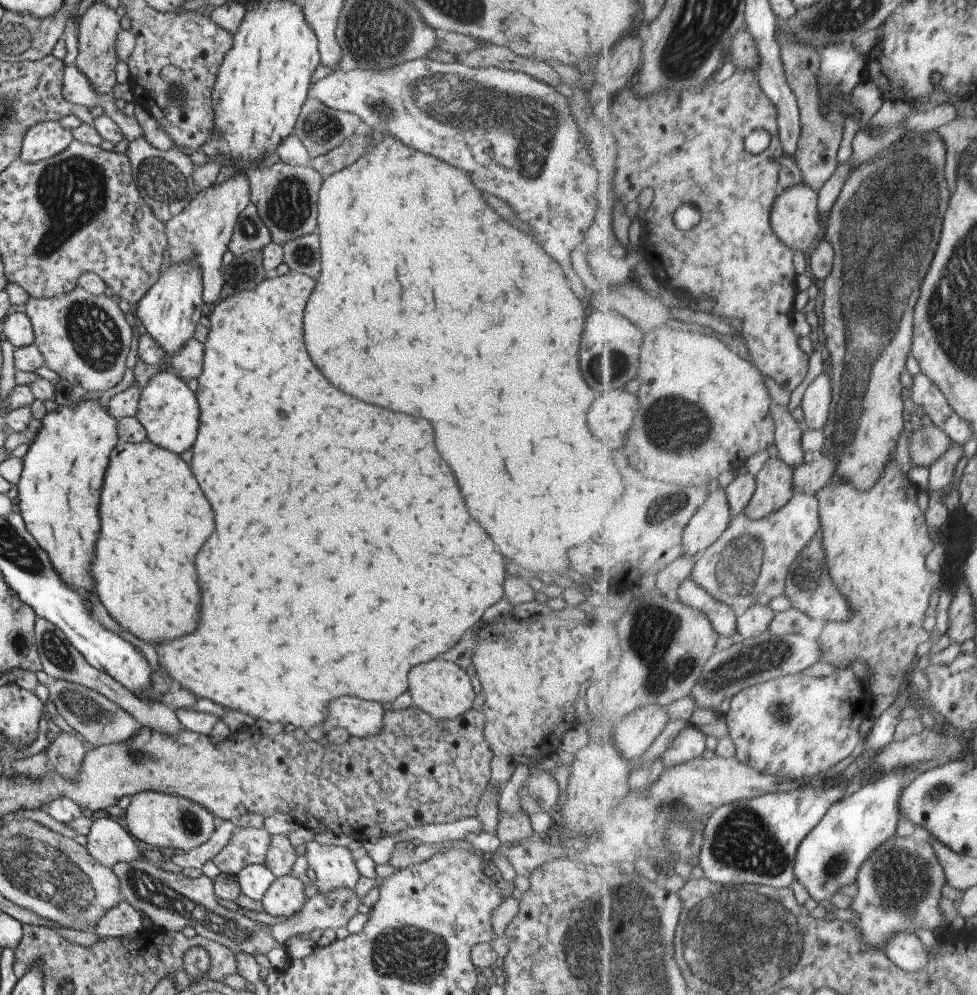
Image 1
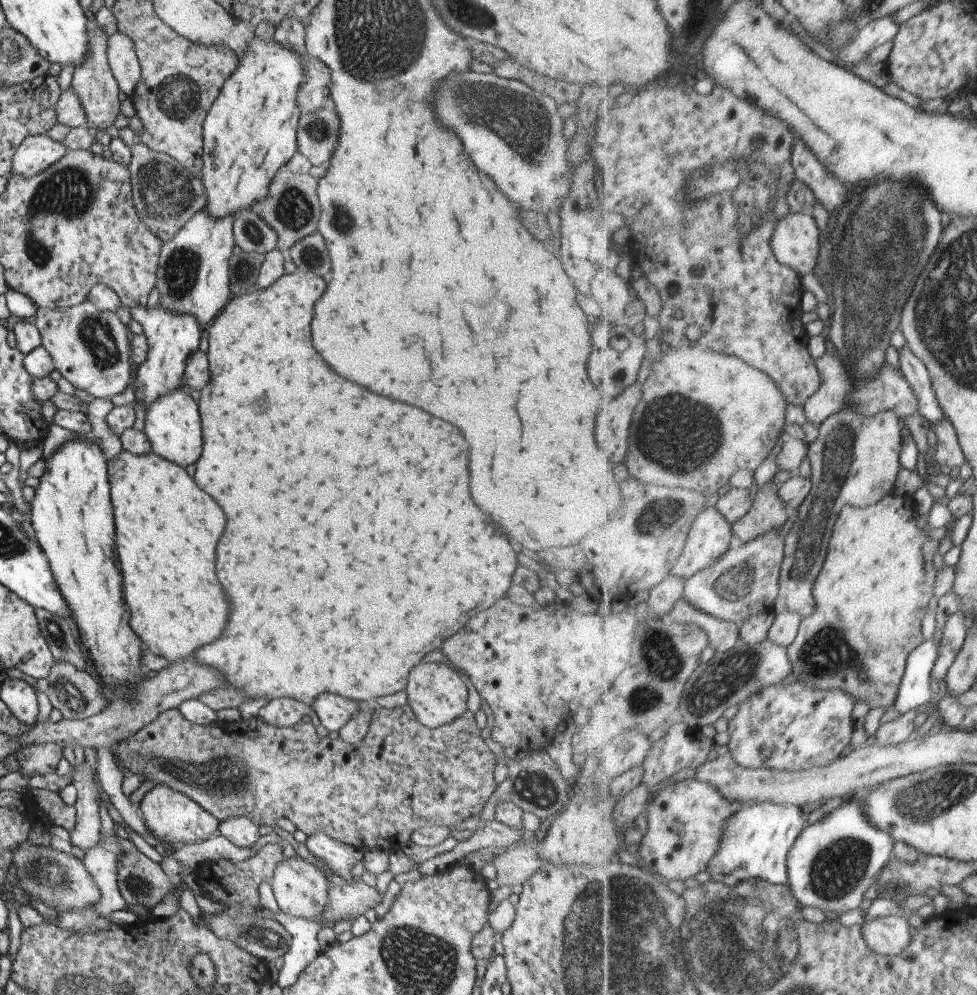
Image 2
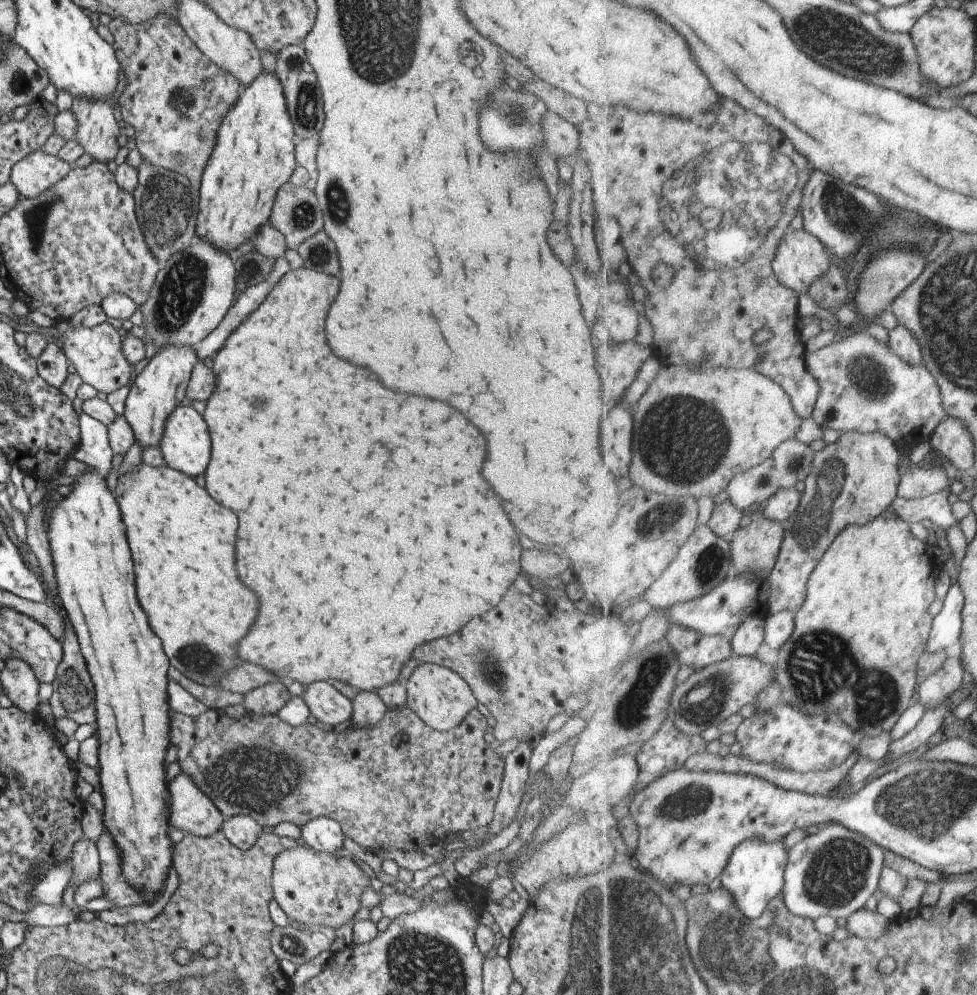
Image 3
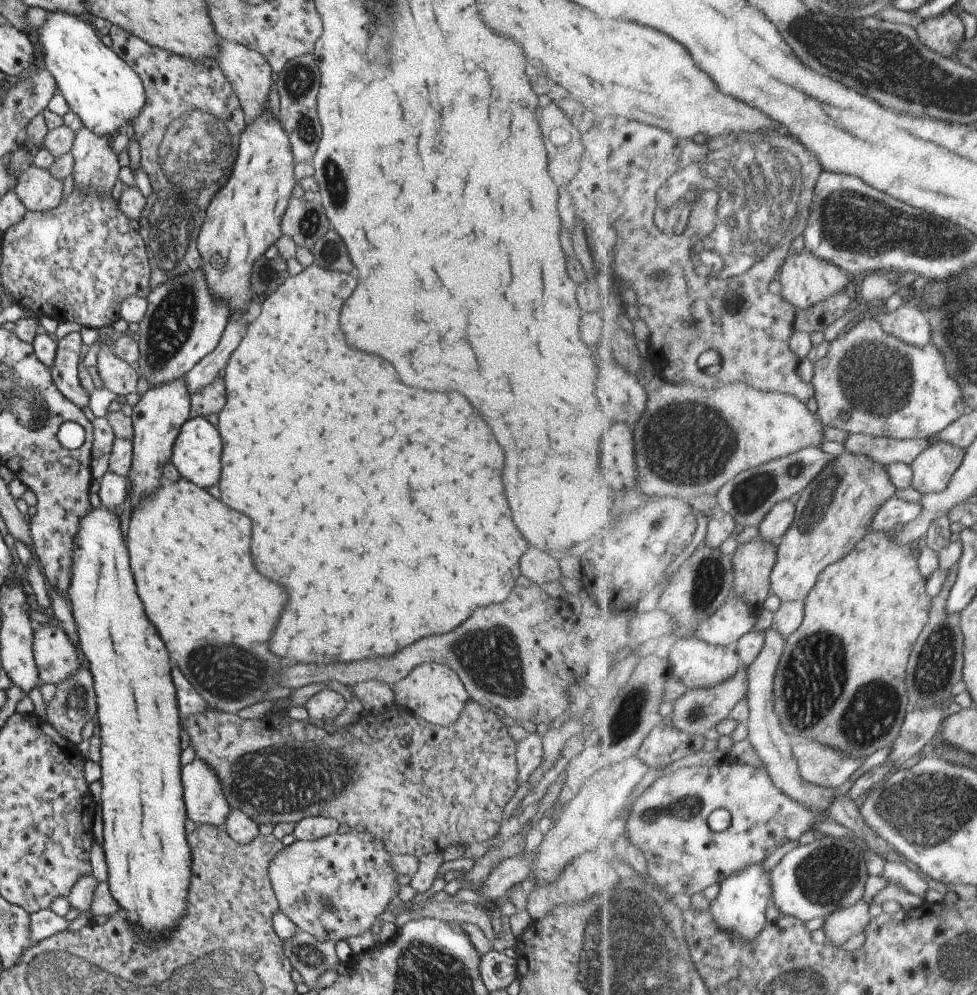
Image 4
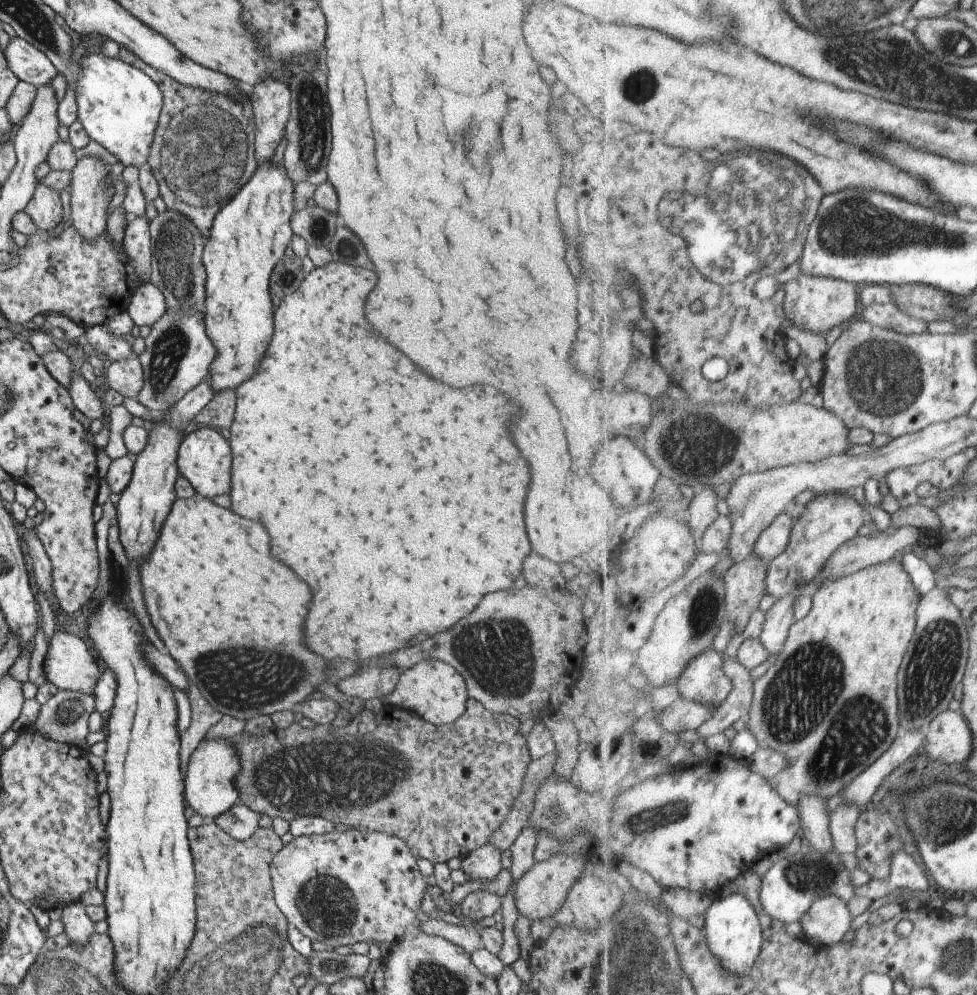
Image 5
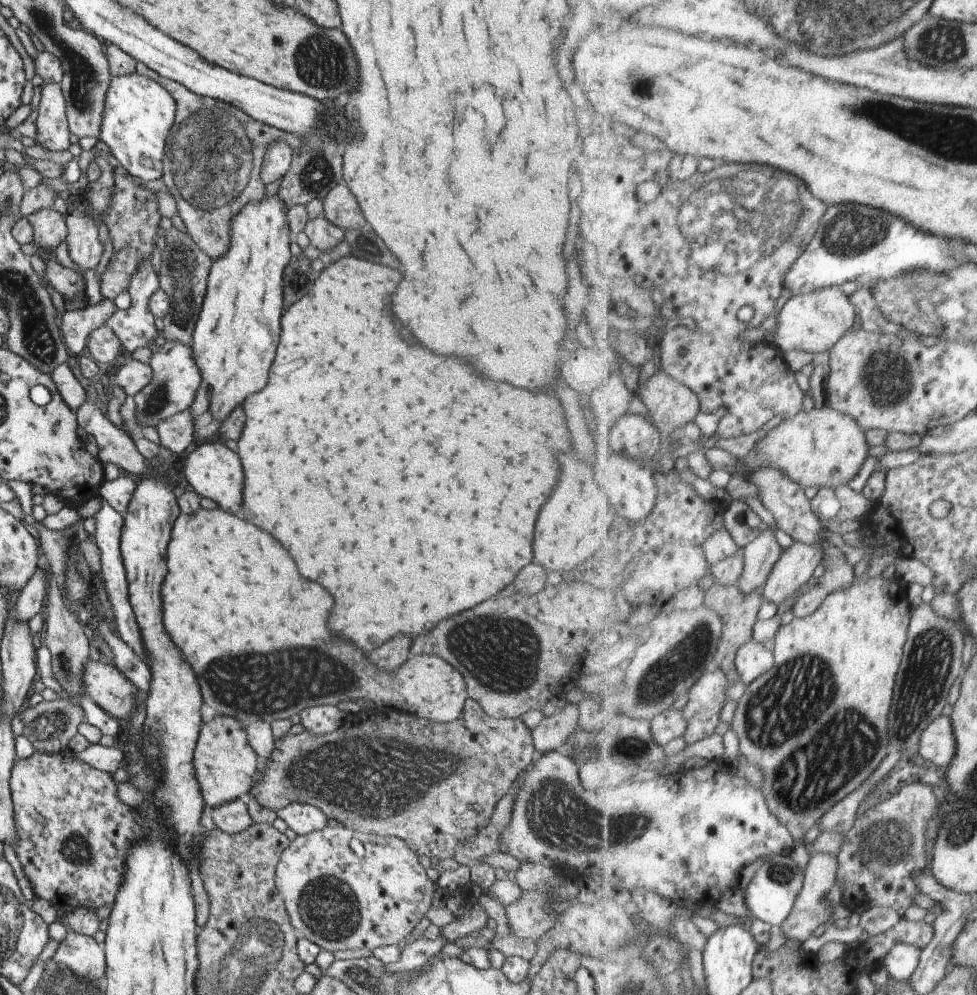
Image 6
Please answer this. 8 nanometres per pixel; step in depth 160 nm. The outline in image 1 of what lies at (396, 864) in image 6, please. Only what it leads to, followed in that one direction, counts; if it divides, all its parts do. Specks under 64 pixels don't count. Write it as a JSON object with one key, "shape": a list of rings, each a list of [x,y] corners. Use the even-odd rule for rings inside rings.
{"shape":[[[290,874],[275,877],[260,900],[263,911],[270,916],[287,919],[306,903],[303,882]]]}

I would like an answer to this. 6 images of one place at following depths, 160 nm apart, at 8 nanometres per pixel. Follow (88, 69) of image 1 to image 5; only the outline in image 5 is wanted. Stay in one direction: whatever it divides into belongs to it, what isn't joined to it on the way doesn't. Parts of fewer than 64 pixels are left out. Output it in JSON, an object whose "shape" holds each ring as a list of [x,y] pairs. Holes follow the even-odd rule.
{"shape":[[[85,157],[76,161],[76,165],[70,172],[70,221],[75,232],[85,241],[93,241],[97,237],[106,234],[105,221],[107,214],[107,204],[113,195],[113,184],[107,176],[108,166],[99,159]],[[106,182],[110,184],[107,185]]]}

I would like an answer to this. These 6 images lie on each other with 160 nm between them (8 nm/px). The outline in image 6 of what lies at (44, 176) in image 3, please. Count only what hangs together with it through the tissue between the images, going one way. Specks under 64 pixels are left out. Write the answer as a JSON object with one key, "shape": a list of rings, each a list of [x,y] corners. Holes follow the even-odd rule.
{"shape":[[[52,208],[39,209],[26,216],[32,226],[32,242],[46,253],[54,251],[67,236],[64,218]]]}

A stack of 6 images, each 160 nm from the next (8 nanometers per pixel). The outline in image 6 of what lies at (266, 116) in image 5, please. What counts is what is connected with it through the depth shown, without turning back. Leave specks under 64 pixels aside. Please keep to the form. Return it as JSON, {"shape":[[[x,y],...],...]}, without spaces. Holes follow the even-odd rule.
{"shape":[[[276,141],[262,154],[260,179],[264,186],[279,180],[289,168],[292,159],[290,148],[283,141]]]}

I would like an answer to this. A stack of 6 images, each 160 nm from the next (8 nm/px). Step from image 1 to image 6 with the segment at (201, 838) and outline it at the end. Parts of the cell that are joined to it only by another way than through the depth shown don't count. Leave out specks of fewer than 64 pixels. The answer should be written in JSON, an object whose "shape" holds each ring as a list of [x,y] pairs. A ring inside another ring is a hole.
{"shape":[[[215,714],[211,720],[203,723],[198,732],[192,765],[204,806],[213,808],[248,792],[260,763],[248,743],[244,724],[230,716]]]}

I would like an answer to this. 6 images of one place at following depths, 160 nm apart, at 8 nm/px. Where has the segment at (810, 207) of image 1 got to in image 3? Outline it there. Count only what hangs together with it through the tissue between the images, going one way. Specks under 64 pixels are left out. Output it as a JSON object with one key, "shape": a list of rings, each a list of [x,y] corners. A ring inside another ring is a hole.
{"shape":[[[789,228],[776,252],[776,260],[773,262],[774,273],[783,286],[789,287],[798,295],[809,294],[812,284],[832,267],[831,257],[831,252],[825,250],[825,245],[819,238],[809,234],[804,228],[796,231]]]}

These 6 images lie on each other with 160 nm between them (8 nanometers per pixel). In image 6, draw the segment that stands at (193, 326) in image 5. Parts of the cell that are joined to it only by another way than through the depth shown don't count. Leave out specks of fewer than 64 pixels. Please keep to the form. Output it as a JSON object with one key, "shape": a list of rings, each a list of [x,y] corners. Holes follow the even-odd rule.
{"shape":[[[165,341],[157,352],[152,353],[148,365],[152,370],[152,379],[132,396],[137,430],[142,426],[156,428],[159,421],[188,409],[200,383],[200,376],[192,357],[190,345],[185,346],[174,341]]]}

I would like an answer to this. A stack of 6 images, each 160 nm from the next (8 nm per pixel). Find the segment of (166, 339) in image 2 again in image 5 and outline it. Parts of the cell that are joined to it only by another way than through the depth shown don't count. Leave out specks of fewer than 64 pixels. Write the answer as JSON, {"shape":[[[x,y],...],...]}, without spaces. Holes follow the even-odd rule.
{"shape":[[[151,423],[152,431],[144,449],[133,456],[132,473],[127,486],[115,501],[118,539],[128,560],[139,565],[149,556],[161,525],[164,523],[173,501],[175,479],[179,476],[176,467],[176,452],[181,441],[181,433],[167,425]]]}

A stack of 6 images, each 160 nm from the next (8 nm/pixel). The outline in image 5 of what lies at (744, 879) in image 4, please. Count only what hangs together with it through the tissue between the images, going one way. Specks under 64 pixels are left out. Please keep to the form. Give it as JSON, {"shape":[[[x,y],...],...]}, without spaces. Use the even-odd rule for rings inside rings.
{"shape":[[[731,895],[729,898],[719,900],[715,898],[713,904],[707,910],[705,917],[706,937],[711,952],[720,960],[720,965],[739,977],[745,977],[753,970],[758,962],[762,946],[764,945],[764,933],[759,914],[756,908],[743,895]]]}

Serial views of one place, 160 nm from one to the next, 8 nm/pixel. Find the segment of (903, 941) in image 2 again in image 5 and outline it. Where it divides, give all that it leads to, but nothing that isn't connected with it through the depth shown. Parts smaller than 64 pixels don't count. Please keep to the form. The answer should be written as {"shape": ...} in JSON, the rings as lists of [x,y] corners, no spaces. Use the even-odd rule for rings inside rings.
{"shape":[[[829,893],[813,901],[811,908],[800,918],[802,936],[817,940],[819,946],[836,945],[851,928],[851,912],[847,901]]]}

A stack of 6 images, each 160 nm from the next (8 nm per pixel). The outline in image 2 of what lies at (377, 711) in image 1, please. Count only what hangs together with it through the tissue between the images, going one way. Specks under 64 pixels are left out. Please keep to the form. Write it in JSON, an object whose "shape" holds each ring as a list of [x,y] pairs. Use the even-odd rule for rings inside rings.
{"shape":[[[321,693],[313,699],[311,709],[315,723],[322,724],[329,732],[335,732],[357,714],[358,704],[333,693]]]}

